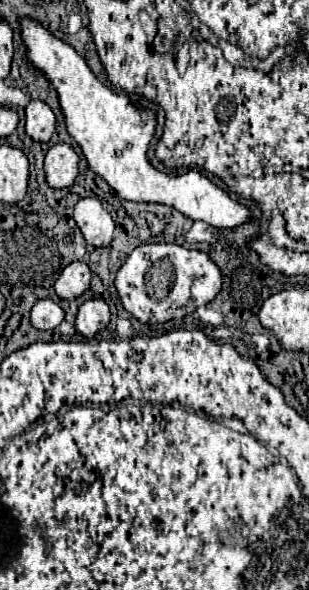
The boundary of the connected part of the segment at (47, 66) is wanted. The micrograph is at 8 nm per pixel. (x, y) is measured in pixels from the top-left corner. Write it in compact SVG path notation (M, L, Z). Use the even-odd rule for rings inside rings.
M20 18L20 36L26 48L26 56L34 68L38 68L58 92L60 110L64 114L66 130L80 146L88 170L106 180L106 184L124 200L132 202L160 202L174 206L192 220L202 220L216 228L234 228L250 220L246 206L232 200L222 188L214 186L198 170L190 170L182 176L170 176L156 170L148 158L148 142L154 136L156 120L149 111L146 124L140 112L130 104L126 94L116 94L104 86L88 68L86 60L66 42L50 34L38 20Z

